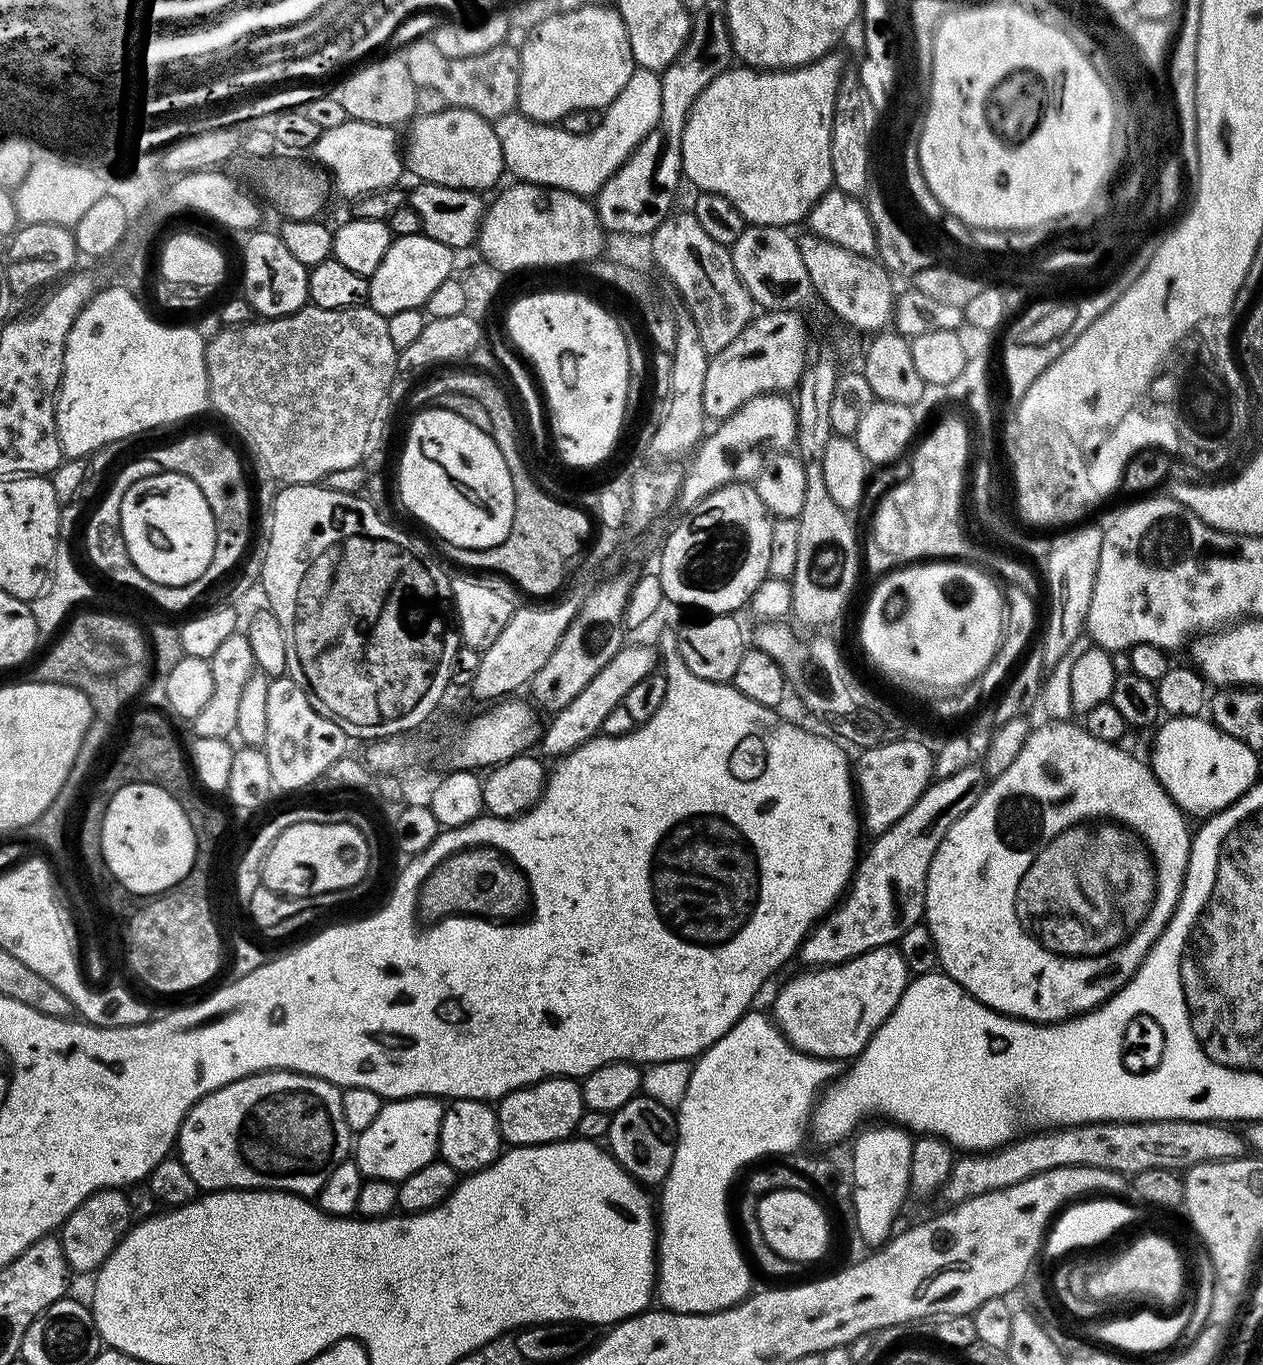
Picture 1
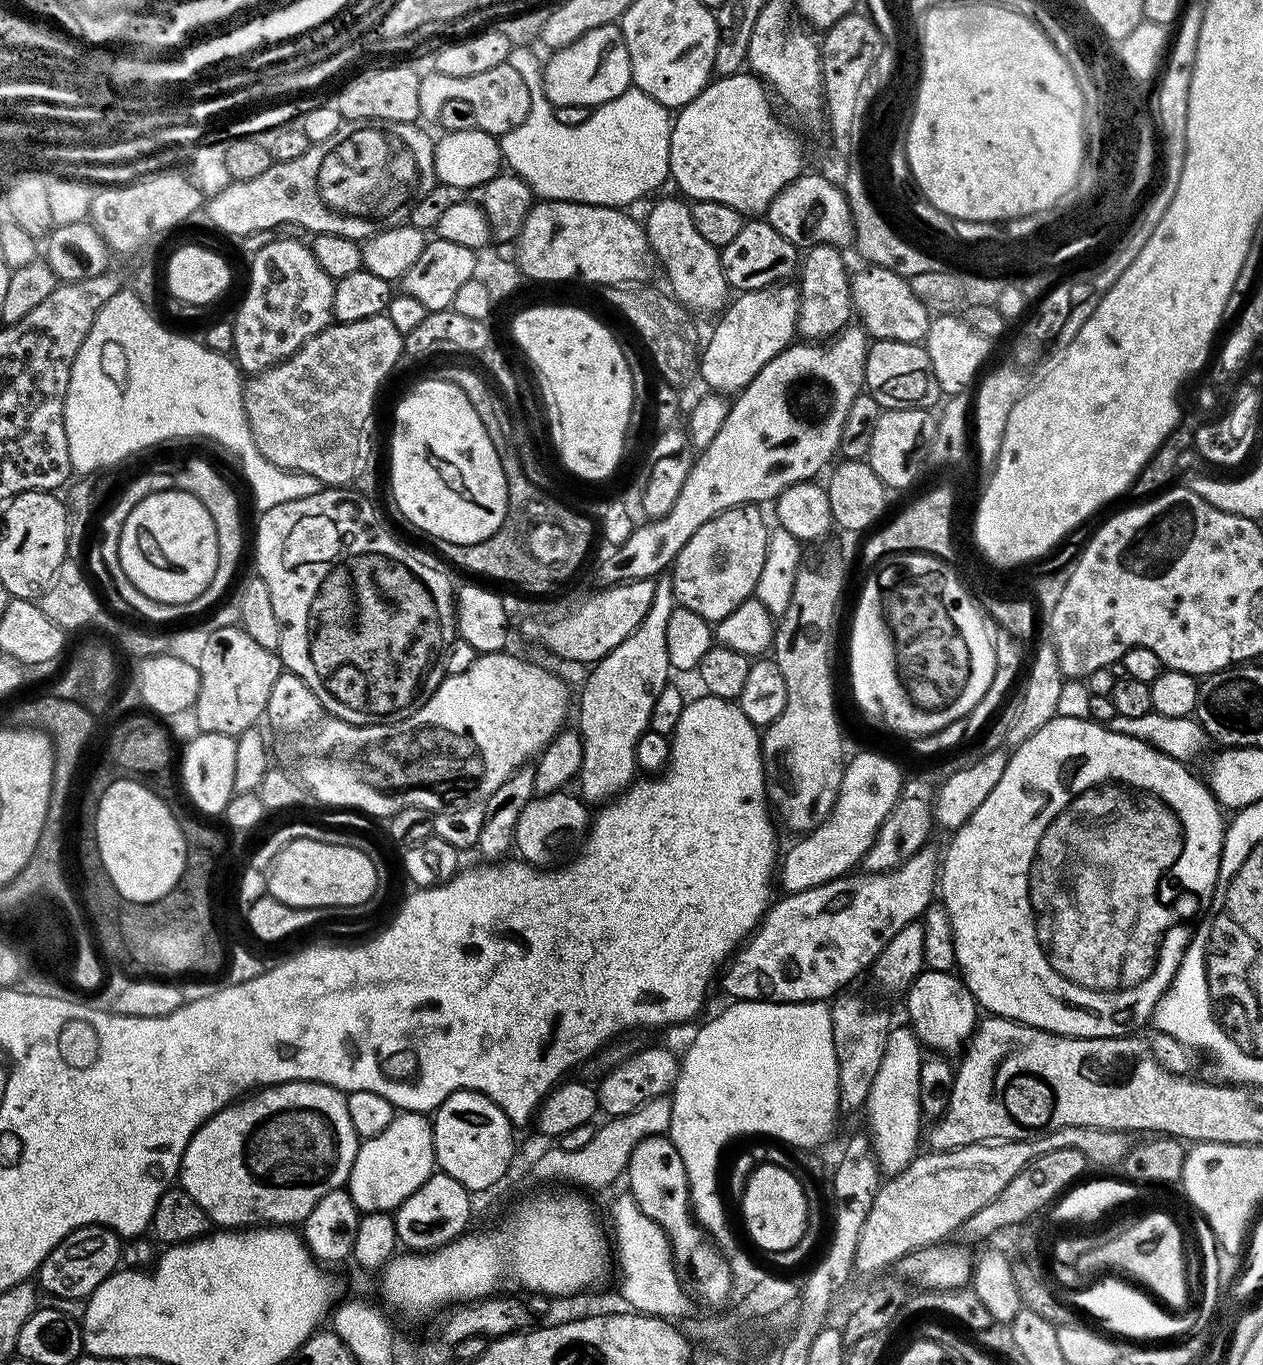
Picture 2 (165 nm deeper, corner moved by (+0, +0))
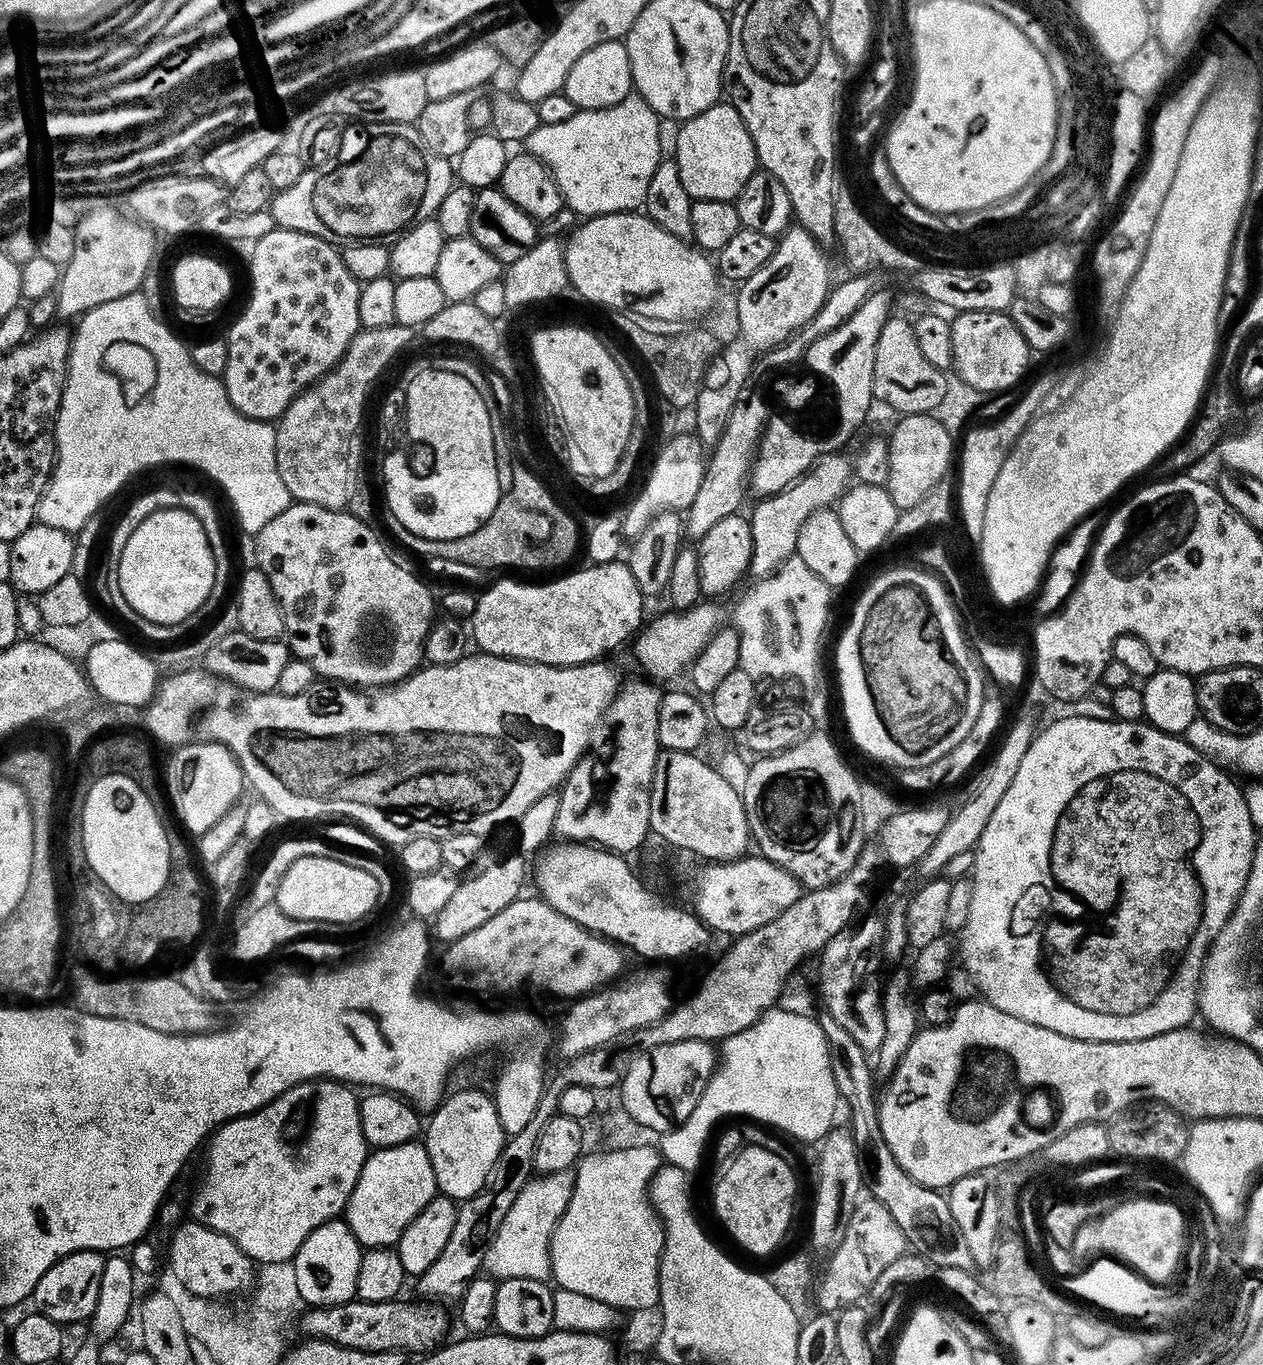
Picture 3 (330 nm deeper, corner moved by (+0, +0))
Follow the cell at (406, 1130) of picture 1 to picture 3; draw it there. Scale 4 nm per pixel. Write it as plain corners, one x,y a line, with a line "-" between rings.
413,1142
402,1146
378,1148
365,1160
362,1174
350,1194
348,1207
344,1209
342,1216
348,1221
354,1238
358,1238
358,1242
365,1249
390,1248
402,1238
402,1230
406,1230
406,1226
410,1226
410,1222
418,1218
422,1206
426,1206
426,1202
430,1202
436,1195
438,1189
434,1178
434,1166
430,1166
430,1158
423,1143

